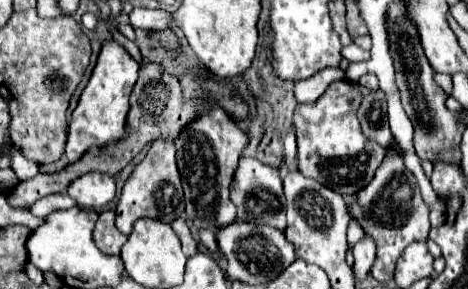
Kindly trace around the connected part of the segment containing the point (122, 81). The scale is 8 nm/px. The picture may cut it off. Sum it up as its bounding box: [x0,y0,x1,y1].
[66,41,140,163]

